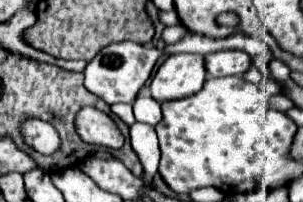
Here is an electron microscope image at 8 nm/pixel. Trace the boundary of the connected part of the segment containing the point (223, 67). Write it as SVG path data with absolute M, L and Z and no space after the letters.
M217 51L205 55L205 69L211 77L227 77L227 75L243 75L251 65L249 55L245 51Z

